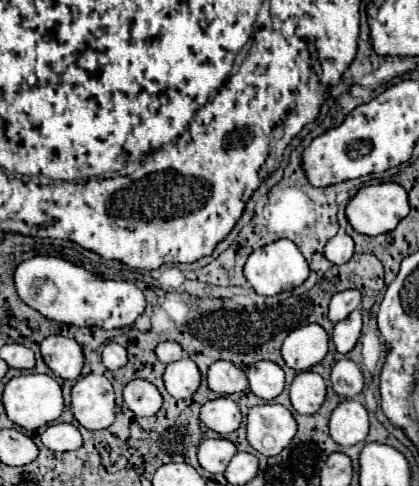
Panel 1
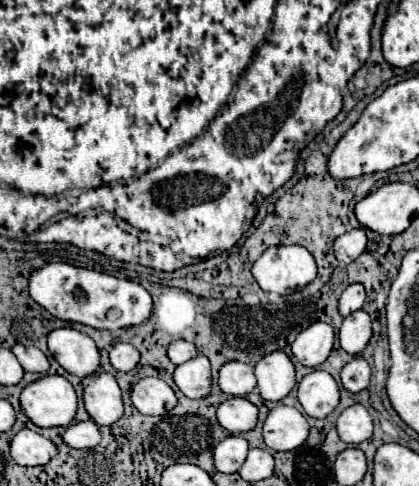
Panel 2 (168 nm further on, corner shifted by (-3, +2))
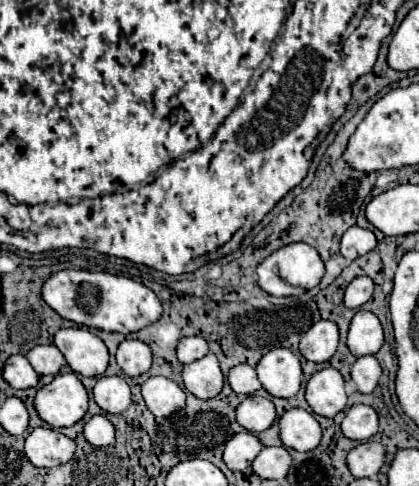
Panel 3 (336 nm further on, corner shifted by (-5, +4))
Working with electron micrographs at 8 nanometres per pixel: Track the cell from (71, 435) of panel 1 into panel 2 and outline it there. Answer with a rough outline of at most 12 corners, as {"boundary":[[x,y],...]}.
{"boundary":[[93,419],[69,425],[63,441],[73,449],[101,443]]}

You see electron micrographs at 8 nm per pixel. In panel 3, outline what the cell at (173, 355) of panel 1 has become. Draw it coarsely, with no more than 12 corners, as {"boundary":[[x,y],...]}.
{"boundary":[[183,337],[177,345],[181,363],[197,361],[209,353],[203,337]]}

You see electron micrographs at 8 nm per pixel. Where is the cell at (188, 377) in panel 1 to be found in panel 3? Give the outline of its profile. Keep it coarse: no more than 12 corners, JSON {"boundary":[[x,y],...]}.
{"boundary":[[217,357],[187,363],[183,383],[199,399],[221,393]]}

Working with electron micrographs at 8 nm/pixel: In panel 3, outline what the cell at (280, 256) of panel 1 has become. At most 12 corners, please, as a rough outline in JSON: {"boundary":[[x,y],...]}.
{"boundary":[[307,243],[271,253],[259,287],[273,297],[301,295],[325,273]]}

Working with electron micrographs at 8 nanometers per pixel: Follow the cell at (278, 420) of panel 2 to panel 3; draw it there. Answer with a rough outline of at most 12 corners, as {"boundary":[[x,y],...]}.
{"boundary":[[305,409],[279,417],[279,437],[289,449],[311,451],[321,427]]}

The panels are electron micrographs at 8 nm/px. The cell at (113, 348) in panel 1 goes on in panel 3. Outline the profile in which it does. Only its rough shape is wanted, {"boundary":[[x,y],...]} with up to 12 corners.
{"boundary":[[125,339],[117,365],[127,377],[151,367],[149,345]]}

